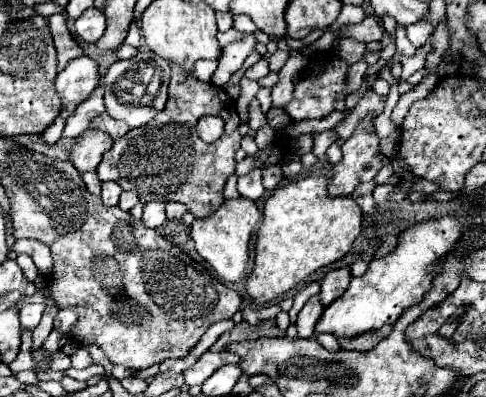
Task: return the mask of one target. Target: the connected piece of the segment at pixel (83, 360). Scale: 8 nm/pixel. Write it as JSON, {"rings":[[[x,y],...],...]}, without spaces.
{"rings":[[[79,348],[75,354],[73,354],[73,368],[77,368],[77,370],[83,370],[83,368],[87,368],[87,366],[91,366],[93,362],[91,362],[91,356],[89,356],[89,352],[85,350],[85,348]]]}

